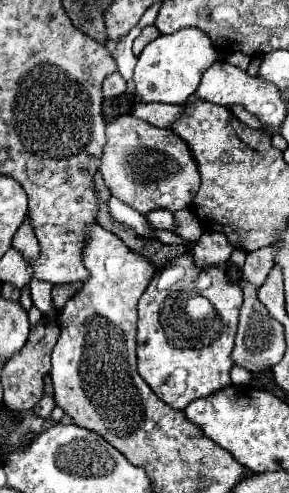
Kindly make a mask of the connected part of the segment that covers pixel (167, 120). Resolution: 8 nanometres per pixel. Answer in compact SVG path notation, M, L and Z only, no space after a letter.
M134 103L132 111L134 117L148 121L156 127L170 127L172 121L176 121L182 113L182 105L156 105L156 103Z

